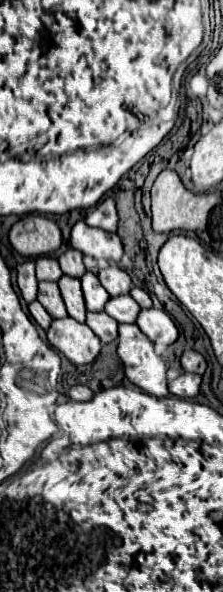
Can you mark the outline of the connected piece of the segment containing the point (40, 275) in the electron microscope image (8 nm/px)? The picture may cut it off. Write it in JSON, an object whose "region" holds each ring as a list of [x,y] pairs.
{"region":[[[38,257],[36,259],[36,279],[38,281],[58,281],[62,277],[60,265],[52,257]]]}

